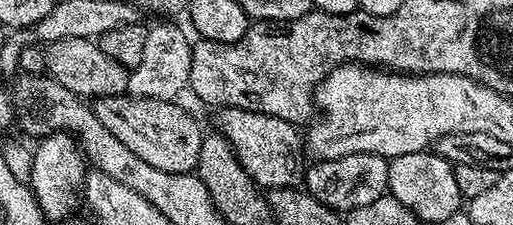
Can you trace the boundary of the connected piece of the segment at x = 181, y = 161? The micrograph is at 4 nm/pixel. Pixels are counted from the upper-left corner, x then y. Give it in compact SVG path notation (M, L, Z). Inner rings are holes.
M130 93L94 99L93 109L97 120L129 148L129 152L141 156L145 164L161 168L161 172L189 174L198 167L199 153L203 143L204 131L199 131L195 118L178 101L153 100L137 98Z

